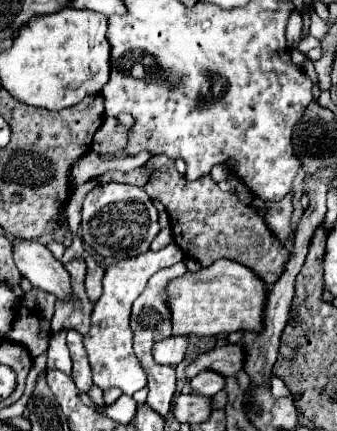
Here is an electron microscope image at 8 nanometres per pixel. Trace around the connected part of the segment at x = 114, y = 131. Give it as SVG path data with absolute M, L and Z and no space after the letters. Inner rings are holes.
M105 118L101 128L95 132L91 148L97 154L113 154L125 148L125 138L127 138L127 128L119 126L115 118Z

